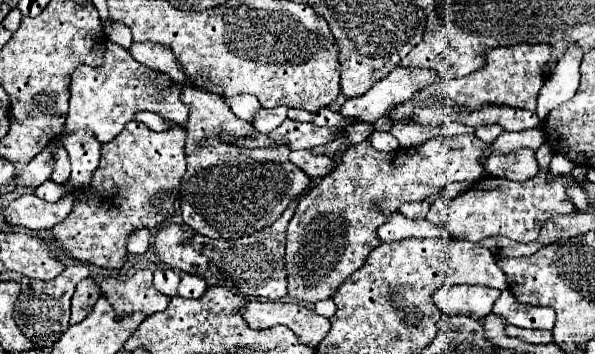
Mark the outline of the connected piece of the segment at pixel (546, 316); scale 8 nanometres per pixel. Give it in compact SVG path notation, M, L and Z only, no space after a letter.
M508 291L500 295L500 301L496 301L492 313L500 315L504 321L516 327L526 327L526 329L552 329L552 323L556 319L550 307L524 307L522 303L516 303L516 299L508 295Z

